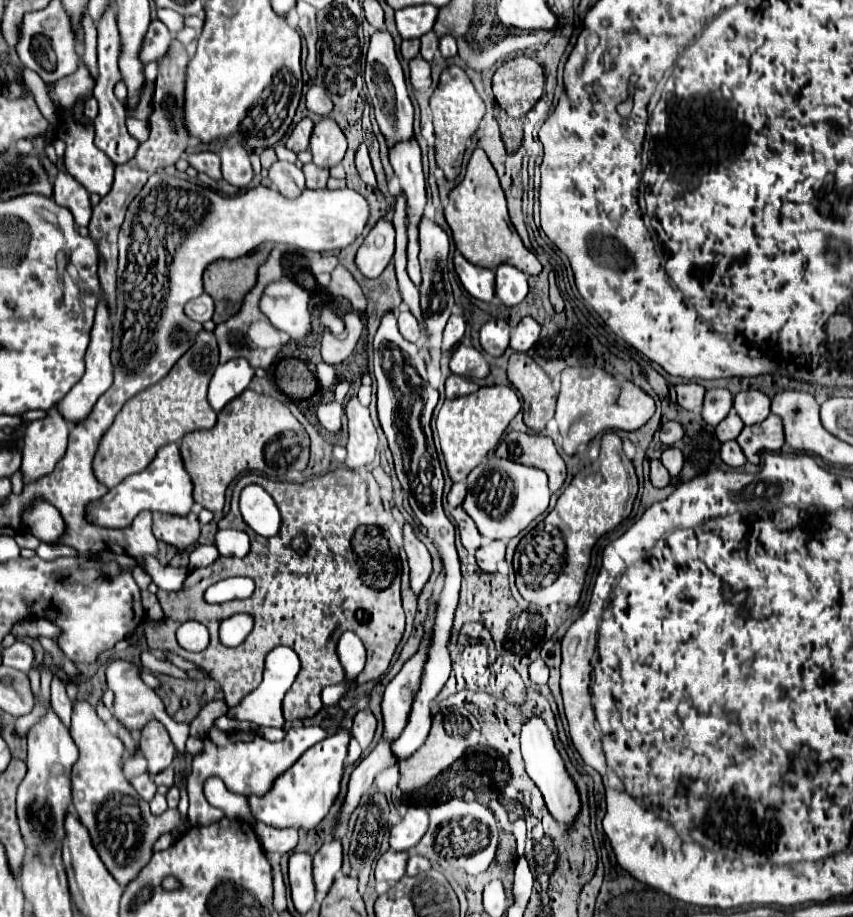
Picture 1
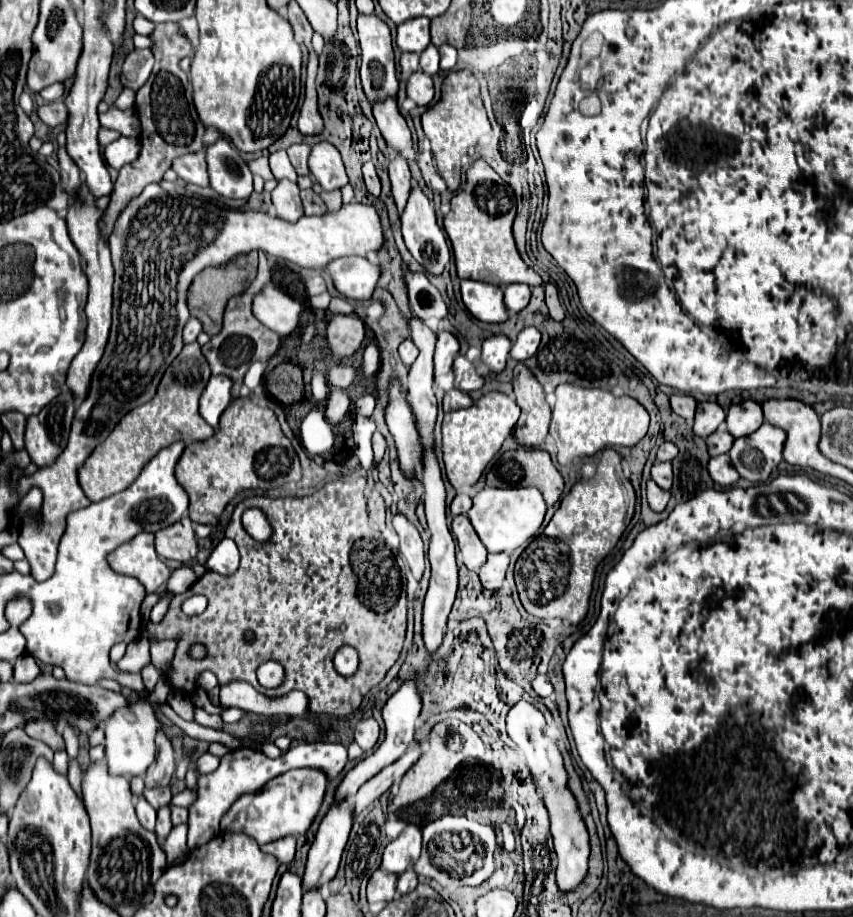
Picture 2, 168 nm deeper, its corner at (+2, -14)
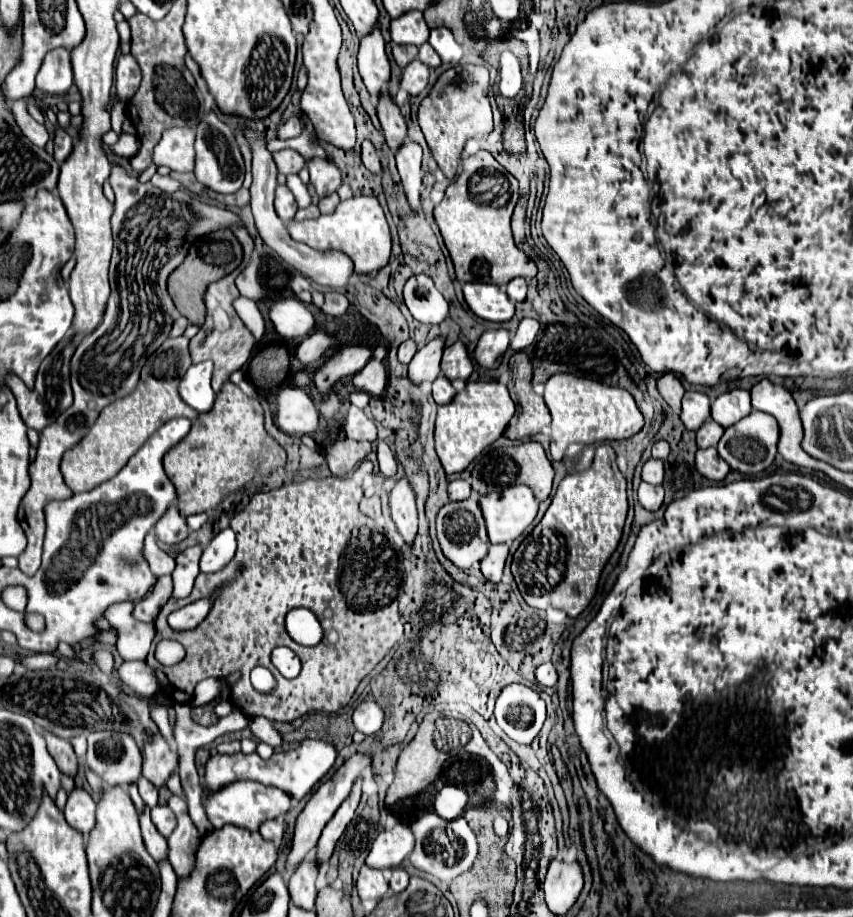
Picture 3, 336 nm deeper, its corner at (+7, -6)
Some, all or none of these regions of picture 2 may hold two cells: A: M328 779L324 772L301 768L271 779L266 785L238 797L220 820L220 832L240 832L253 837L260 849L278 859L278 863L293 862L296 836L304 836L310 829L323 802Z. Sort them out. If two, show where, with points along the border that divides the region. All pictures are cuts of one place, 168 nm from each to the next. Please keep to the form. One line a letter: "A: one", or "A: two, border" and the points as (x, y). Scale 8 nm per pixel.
A: two, border (295, 836), (287, 834), (259, 845)

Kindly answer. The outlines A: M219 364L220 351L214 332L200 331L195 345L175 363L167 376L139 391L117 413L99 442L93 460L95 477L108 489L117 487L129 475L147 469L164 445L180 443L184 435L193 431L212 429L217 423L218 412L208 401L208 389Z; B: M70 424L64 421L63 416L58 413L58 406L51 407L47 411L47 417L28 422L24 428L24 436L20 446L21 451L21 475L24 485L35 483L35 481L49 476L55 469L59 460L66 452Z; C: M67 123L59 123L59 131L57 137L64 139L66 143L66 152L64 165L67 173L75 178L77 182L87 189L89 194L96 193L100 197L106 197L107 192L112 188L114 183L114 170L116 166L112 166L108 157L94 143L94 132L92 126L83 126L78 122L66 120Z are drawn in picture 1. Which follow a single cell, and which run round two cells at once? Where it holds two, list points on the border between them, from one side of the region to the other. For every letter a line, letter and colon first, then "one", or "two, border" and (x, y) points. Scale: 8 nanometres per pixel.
A: one
B: one
C: one

